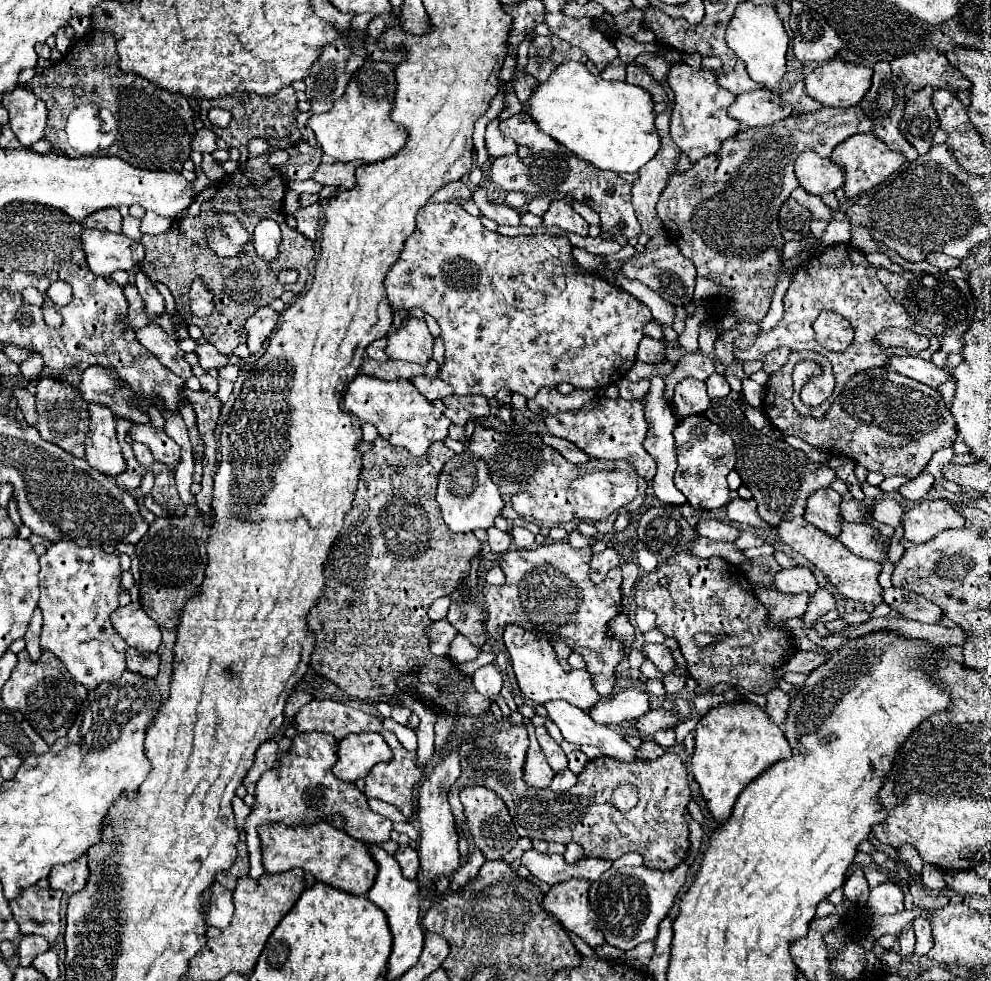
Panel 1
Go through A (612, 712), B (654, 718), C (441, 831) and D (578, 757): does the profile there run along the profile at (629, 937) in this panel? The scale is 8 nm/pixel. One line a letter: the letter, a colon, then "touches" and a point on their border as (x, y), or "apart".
A: apart
B: apart
C: apart
D: apart

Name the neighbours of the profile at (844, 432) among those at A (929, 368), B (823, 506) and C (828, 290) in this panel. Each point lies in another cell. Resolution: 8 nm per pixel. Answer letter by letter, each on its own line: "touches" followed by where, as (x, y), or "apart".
A: touches (912, 378)
B: apart
C: touches (793, 391)

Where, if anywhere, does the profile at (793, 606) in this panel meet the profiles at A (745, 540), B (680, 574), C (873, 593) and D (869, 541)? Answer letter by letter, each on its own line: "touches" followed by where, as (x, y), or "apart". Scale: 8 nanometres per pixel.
A: apart
B: touches (766, 612)
C: apart
D: apart

